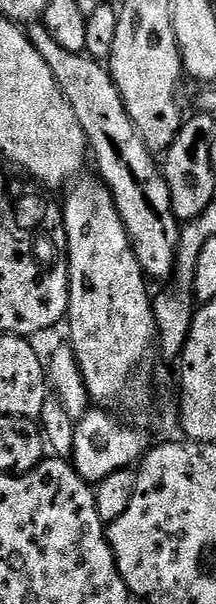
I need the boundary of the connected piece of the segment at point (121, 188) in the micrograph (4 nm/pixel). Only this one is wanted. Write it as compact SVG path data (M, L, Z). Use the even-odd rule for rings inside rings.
M41 23L31 24L28 29L28 36L32 47L40 51L40 59L48 63L56 83L62 89L62 94L68 99L72 111L76 111L76 119L80 119L80 127L84 127L84 135L89 152L92 154L92 161L98 164L97 173L101 180L110 188L110 193L114 196L120 217L128 231L128 237L132 243L132 251L140 263L143 273L147 278L158 281L169 282L174 276L174 264L178 254L178 240L182 238L180 222L172 211L172 195L168 191L166 175L161 164L158 165L155 154L148 147L144 135L132 123L132 115L128 115L128 107L124 107L124 99L120 95L118 85L114 81L114 76L110 74L109 68L101 61L95 61L93 57L85 56L81 53L67 51L65 47L60 47L56 39L46 30L46 26Z

